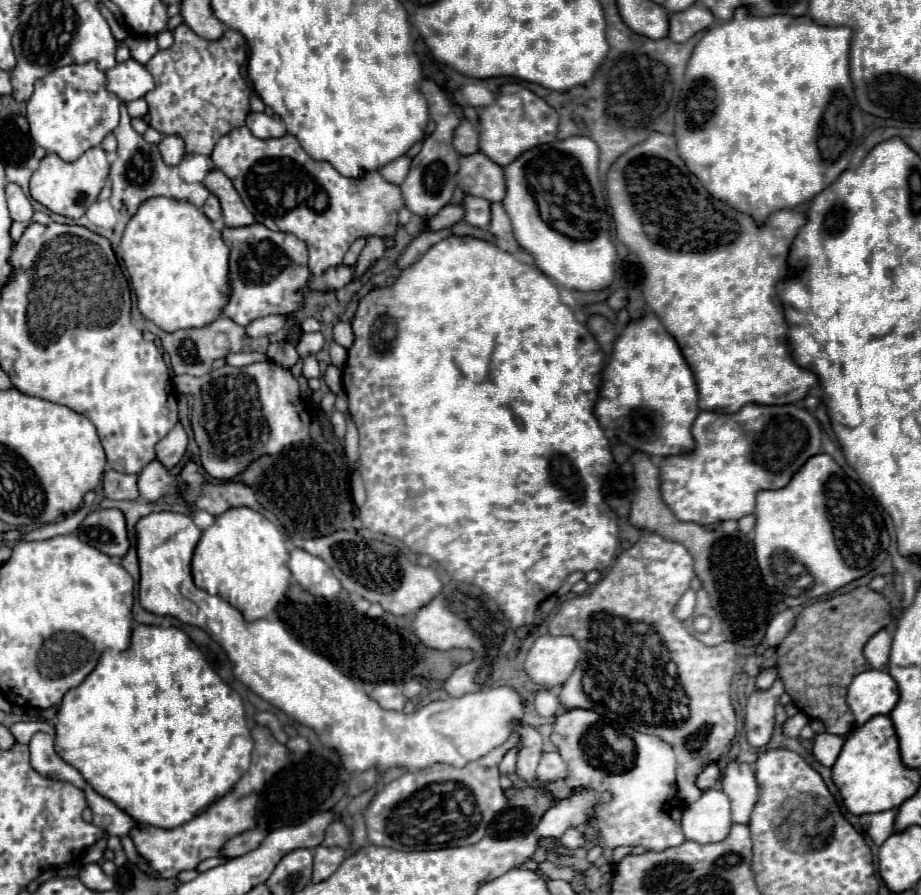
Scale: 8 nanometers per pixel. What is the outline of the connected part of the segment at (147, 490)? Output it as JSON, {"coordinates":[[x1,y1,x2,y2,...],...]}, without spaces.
{"coordinates":[[155,460,149,462,143,472,139,474,139,492,141,498,145,502,157,502,161,500,165,494,171,492,173,488,173,476,169,474,169,470,161,468,161,464,157,464]]}

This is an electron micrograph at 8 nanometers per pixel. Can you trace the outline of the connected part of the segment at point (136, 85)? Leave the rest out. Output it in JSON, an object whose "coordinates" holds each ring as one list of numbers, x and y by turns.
{"coordinates":[[133,58,107,70,107,82,109,82,107,88,121,102,133,102,137,98,143,98,147,92,155,88,153,78,147,72,147,68]]}

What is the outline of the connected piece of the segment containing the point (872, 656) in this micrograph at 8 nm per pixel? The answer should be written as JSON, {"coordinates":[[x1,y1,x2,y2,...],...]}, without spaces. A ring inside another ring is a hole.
{"coordinates":[[879,630,867,644,865,644,865,658,869,660,871,668,883,670,889,662,889,650,891,650,891,634,887,630]]}

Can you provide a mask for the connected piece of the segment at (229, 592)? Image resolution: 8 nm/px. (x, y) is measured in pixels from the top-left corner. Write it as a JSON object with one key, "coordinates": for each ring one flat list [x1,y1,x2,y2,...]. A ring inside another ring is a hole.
{"coordinates":[[231,508,229,512,217,516,215,524,203,532,193,554,193,580,199,588,227,600,231,606,241,610,247,622,255,622,267,618,285,596,291,582,287,562,289,562,287,538,267,516,251,508]]}

